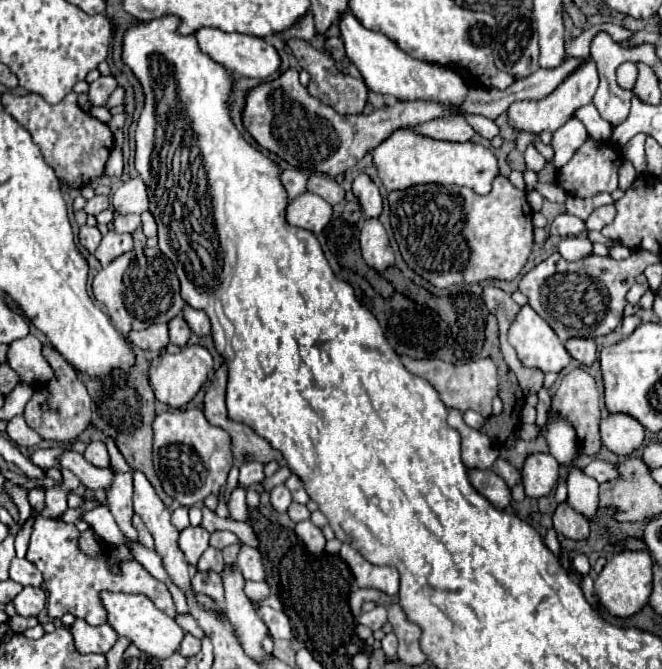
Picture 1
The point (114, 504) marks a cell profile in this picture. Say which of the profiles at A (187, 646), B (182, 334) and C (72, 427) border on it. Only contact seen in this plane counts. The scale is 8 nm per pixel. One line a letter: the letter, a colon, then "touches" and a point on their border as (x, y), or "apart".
A: apart
B: apart
C: apart

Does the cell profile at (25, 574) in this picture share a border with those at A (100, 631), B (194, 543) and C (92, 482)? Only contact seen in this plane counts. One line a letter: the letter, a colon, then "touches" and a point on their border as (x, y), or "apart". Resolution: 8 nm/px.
A: apart
B: apart
C: apart

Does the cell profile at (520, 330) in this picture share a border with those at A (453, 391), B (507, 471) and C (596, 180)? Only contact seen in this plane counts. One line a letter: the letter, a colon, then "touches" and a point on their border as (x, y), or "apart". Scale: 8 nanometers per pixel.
A: apart
B: apart
C: apart

